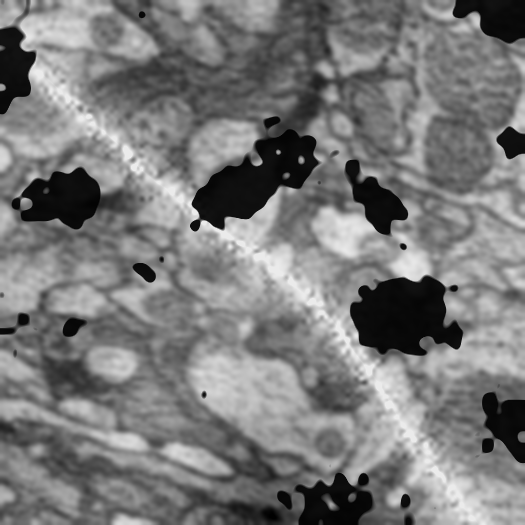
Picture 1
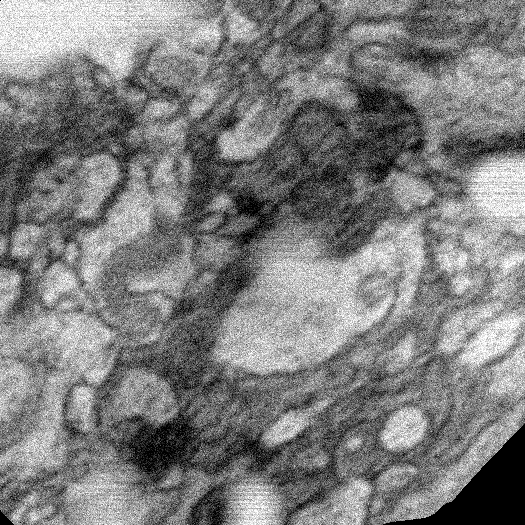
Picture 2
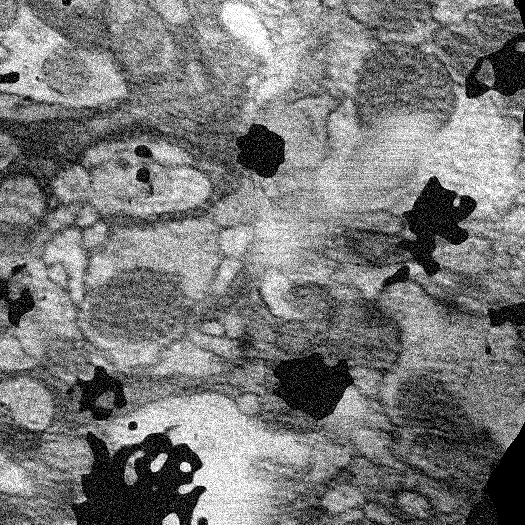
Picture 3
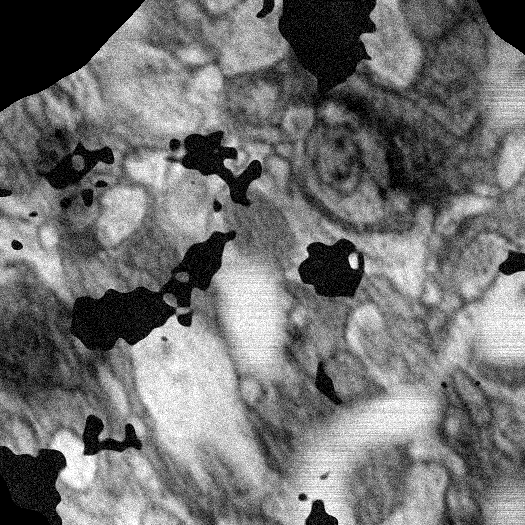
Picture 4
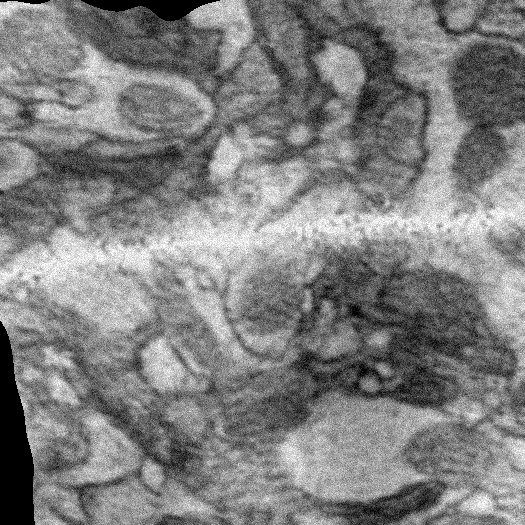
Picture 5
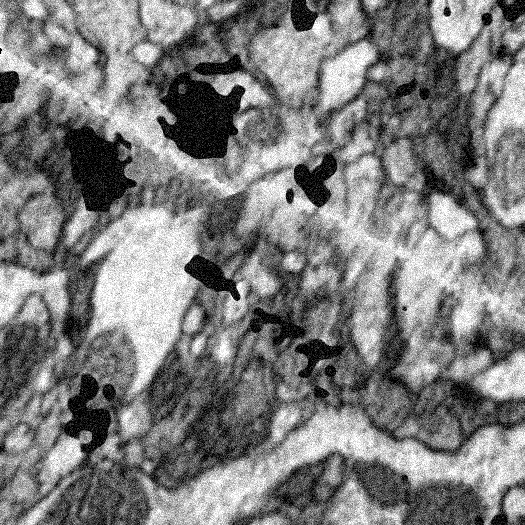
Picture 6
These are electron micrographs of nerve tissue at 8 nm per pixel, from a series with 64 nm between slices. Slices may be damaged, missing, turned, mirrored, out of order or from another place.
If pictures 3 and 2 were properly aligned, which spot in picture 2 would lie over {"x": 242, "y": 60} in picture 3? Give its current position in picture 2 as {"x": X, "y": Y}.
{"x": 75, "y": 69}

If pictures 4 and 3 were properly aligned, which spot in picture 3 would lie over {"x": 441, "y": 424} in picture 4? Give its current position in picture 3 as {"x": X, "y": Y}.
{"x": 369, "y": 259}

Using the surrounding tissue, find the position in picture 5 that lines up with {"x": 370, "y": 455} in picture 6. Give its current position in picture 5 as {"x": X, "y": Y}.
{"x": 450, "y": 174}

